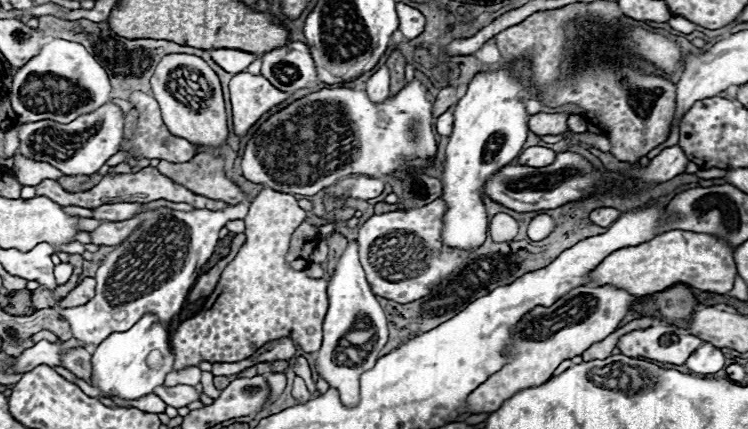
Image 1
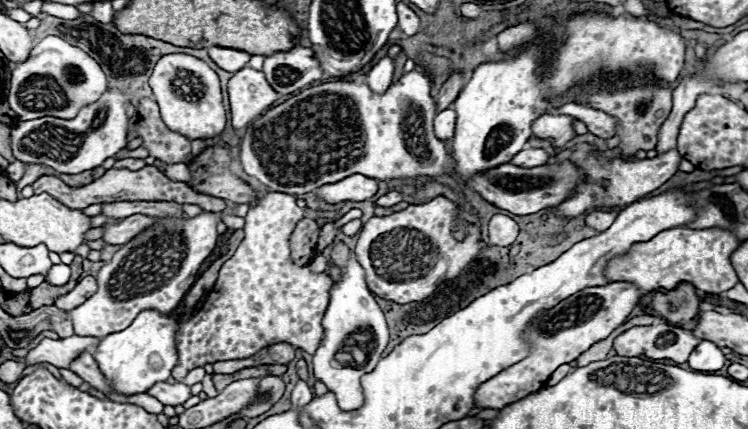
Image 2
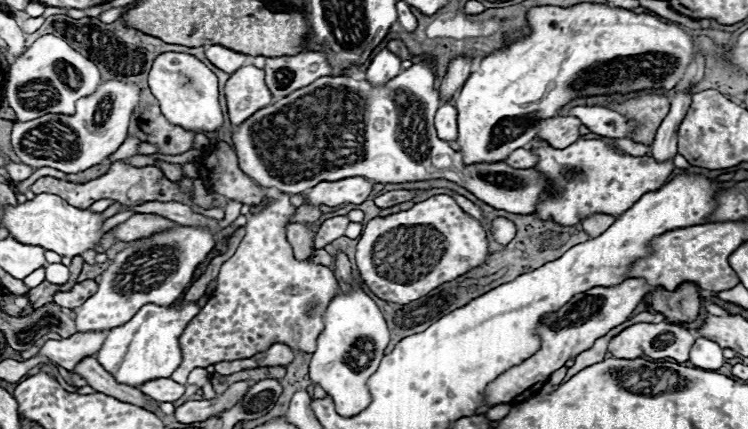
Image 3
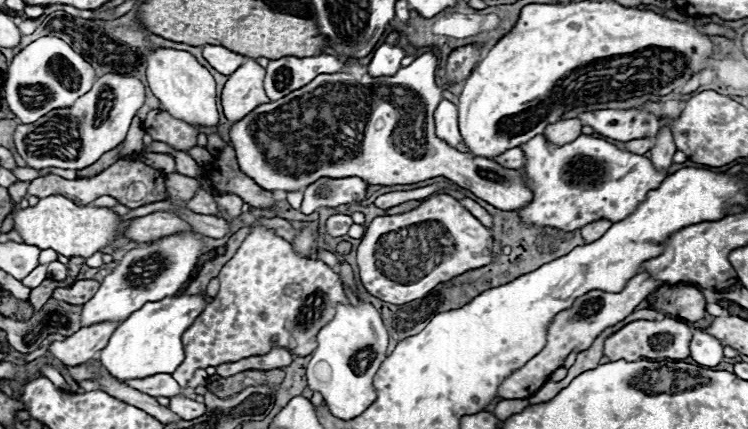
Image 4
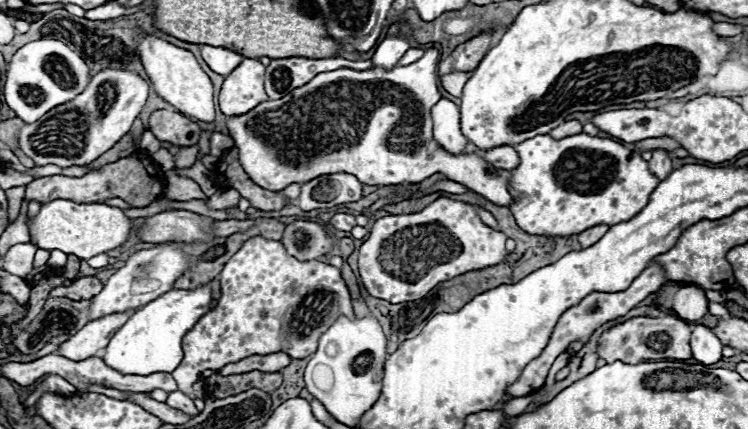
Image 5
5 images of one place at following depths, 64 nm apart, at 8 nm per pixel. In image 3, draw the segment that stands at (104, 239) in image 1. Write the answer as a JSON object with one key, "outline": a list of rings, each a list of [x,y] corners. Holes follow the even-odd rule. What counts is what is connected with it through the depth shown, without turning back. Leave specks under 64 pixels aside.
{"outline":[[[136,214],[136,216],[128,218],[126,222],[118,224],[112,232],[114,232],[114,238],[118,238],[122,242],[134,242],[134,240],[142,240],[152,234],[170,230],[174,226],[178,226],[178,224],[164,216],[158,216],[158,214]]]}

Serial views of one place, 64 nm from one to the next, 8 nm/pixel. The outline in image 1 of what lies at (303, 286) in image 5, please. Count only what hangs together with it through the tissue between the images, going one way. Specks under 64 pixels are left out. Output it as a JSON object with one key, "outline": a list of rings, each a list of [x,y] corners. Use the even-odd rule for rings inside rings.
{"outline":[[[264,188],[254,198],[244,218],[246,242],[224,268],[216,290],[208,296],[202,310],[184,320],[172,334],[176,372],[200,362],[244,360],[260,346],[278,338],[292,338],[304,352],[318,352],[322,344],[322,320],[328,308],[328,280],[310,278],[304,270],[292,270],[286,264],[290,236],[304,218],[306,212],[292,194]]]}

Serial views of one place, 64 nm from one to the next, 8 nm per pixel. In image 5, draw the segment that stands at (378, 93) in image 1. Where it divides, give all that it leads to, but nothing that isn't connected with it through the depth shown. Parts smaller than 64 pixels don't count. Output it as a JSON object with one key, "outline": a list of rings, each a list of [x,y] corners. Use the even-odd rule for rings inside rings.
{"outline":[[[400,34],[386,36],[378,44],[378,48],[372,56],[372,62],[374,62],[374,66],[380,66],[380,68],[394,68],[408,48],[410,48],[410,42],[406,36],[400,36]]]}

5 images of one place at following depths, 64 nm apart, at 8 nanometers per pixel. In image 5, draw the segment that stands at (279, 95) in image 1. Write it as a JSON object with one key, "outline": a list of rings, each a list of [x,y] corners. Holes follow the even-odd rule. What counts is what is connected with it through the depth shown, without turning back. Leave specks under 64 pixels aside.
{"outline":[[[244,58],[238,68],[234,68],[220,90],[220,110],[226,116],[240,116],[250,112],[260,102],[266,102],[262,82],[265,79],[266,67],[256,58]]]}

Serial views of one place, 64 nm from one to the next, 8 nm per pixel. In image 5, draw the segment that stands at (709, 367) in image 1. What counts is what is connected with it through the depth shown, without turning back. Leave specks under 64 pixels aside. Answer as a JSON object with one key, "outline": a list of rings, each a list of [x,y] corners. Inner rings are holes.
{"outline":[[[692,324],[692,354],[700,364],[714,364],[722,358],[722,342],[704,324]]]}

